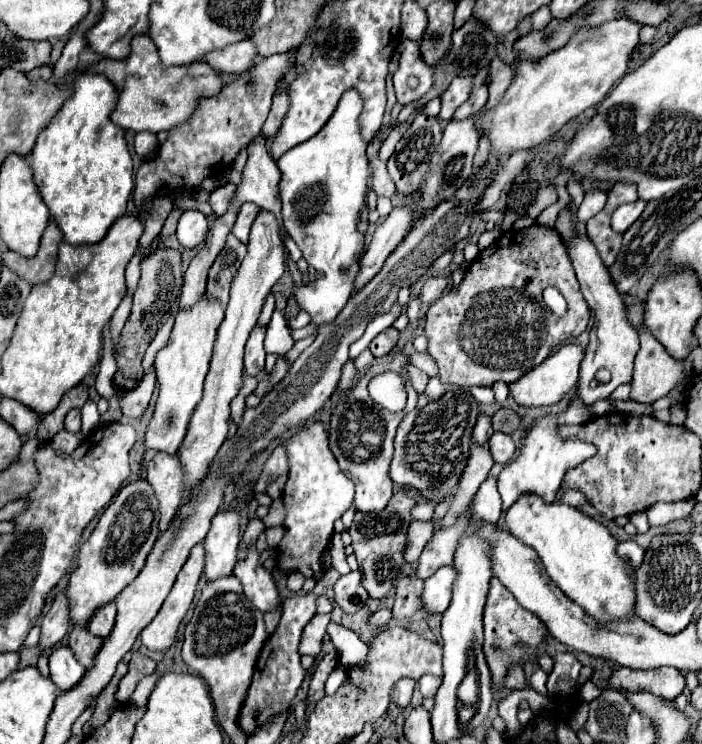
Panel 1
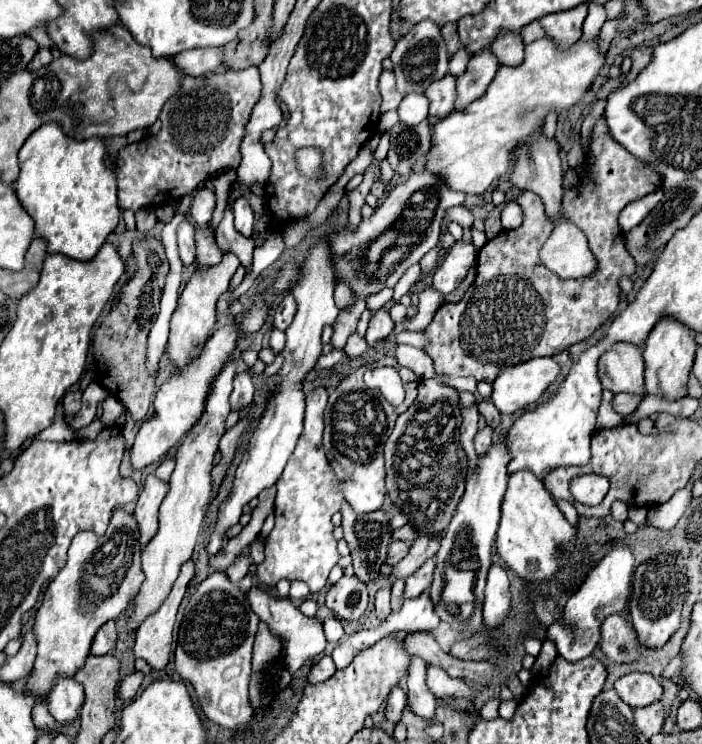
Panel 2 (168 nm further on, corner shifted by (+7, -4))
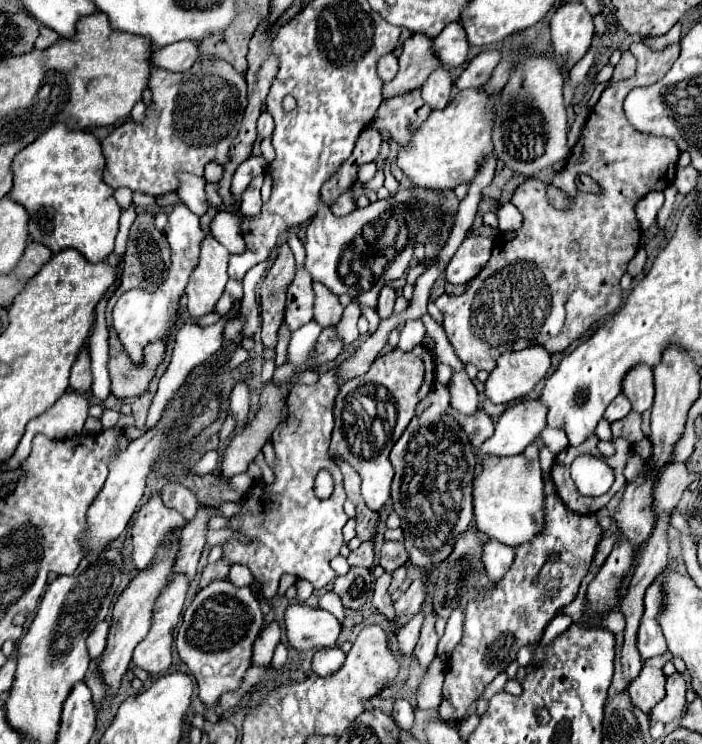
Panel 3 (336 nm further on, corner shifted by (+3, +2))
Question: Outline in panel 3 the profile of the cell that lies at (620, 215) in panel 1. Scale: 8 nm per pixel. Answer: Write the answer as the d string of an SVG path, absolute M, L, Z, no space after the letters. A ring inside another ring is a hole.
M652 192L652 194L646 194L644 198L640 198L640 202L636 204L636 218L638 218L642 230L648 230L654 224L656 214L662 208L662 204L664 204L662 192Z

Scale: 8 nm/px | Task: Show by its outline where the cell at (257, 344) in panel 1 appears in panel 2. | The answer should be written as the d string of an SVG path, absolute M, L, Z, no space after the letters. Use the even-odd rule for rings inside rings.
M242 372L242 374L236 374L236 380L234 380L234 390L232 390L232 396L230 396L230 408L232 410L244 410L252 404L252 396L254 396L254 386L252 386L252 378L250 378L250 372Z

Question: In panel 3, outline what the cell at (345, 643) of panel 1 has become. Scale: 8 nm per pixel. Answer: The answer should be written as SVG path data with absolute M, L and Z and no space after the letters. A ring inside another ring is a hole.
M326 592L322 598L320 598L320 608L334 614L336 620L342 624L344 622L344 608L342 608L342 602L340 598L336 598L334 592Z

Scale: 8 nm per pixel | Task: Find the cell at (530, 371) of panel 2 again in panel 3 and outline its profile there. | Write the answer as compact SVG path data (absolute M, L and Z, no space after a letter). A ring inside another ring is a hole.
M530 346L498 358L496 368L486 380L486 396L494 404L514 404L528 396L550 368L550 352Z

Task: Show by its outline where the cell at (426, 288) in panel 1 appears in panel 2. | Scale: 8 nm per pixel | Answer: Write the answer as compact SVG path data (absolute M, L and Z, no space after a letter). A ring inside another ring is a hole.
M458 240L446 254L442 264L436 268L432 288L436 288L442 294L454 292L458 284L466 278L468 270L476 264L476 258L478 258L478 248L472 242Z

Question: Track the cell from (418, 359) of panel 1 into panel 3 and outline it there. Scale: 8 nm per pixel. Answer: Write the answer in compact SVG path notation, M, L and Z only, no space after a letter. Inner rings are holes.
M408 320L400 332L400 342L398 342L398 348L408 352L412 350L414 346L418 346L422 342L422 336L424 336L424 324L418 320Z

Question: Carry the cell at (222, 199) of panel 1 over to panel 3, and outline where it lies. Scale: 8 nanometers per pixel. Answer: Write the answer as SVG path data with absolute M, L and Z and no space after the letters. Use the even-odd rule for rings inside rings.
M180 174L178 196L198 216L206 214L206 210L208 210L208 200L206 200L204 186L206 186L204 178L192 176L192 174Z

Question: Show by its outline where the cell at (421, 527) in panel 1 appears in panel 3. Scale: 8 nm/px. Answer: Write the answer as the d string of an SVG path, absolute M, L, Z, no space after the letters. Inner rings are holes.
M384 542L380 558L380 566L384 566L384 570L396 570L406 562L408 562L408 552L402 542Z

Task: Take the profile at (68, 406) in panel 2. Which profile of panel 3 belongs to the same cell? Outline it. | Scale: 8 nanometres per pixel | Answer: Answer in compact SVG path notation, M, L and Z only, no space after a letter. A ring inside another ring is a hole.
M84 348L72 366L70 374L70 388L72 390L90 390L92 386L92 374L90 374L90 354L88 348Z

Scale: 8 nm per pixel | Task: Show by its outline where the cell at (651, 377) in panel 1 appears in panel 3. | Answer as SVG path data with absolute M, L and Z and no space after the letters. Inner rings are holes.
M618 394L618 396L610 402L604 418L606 418L608 422L616 422L616 420L622 420L628 412L630 412L630 400L628 400L624 394Z

